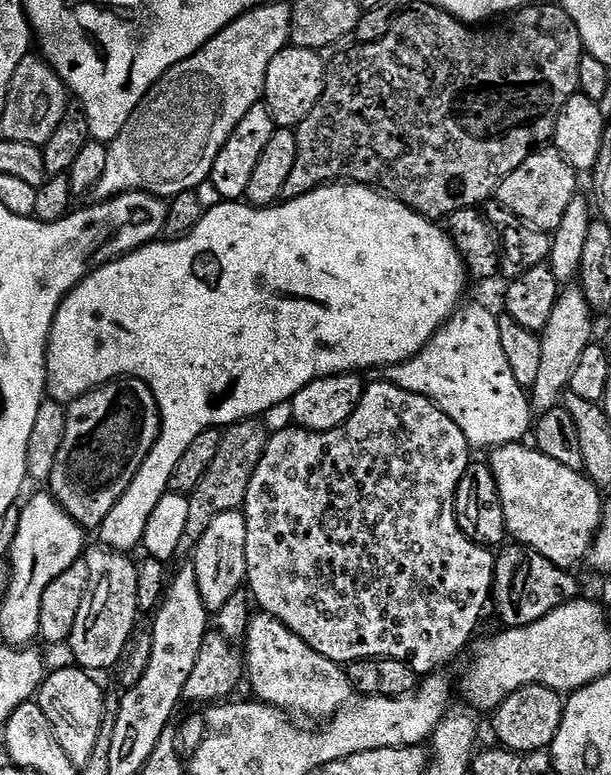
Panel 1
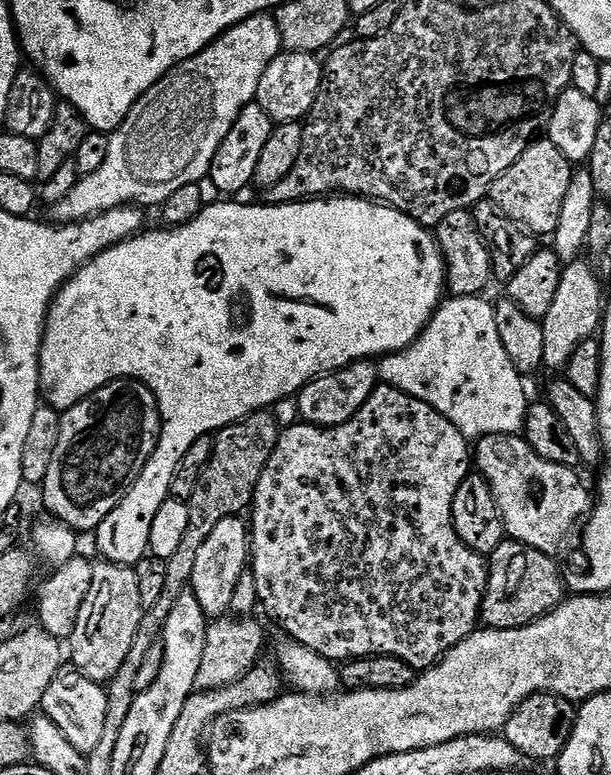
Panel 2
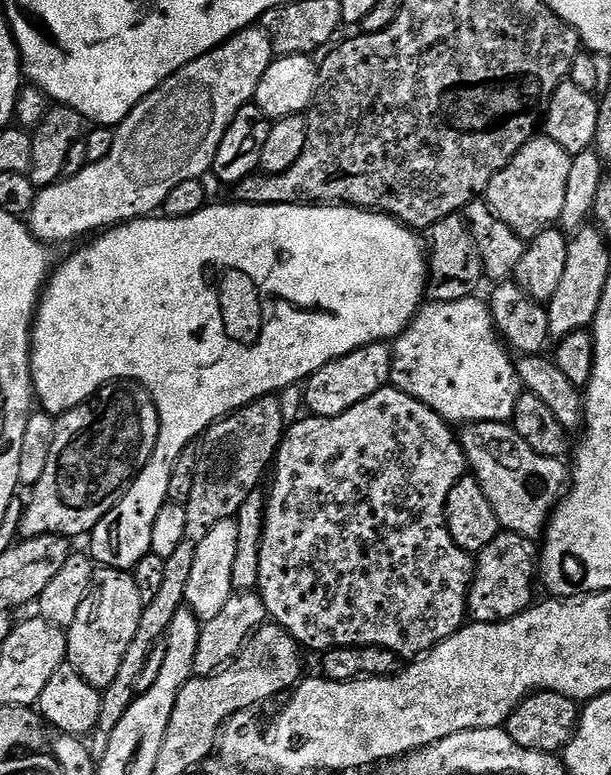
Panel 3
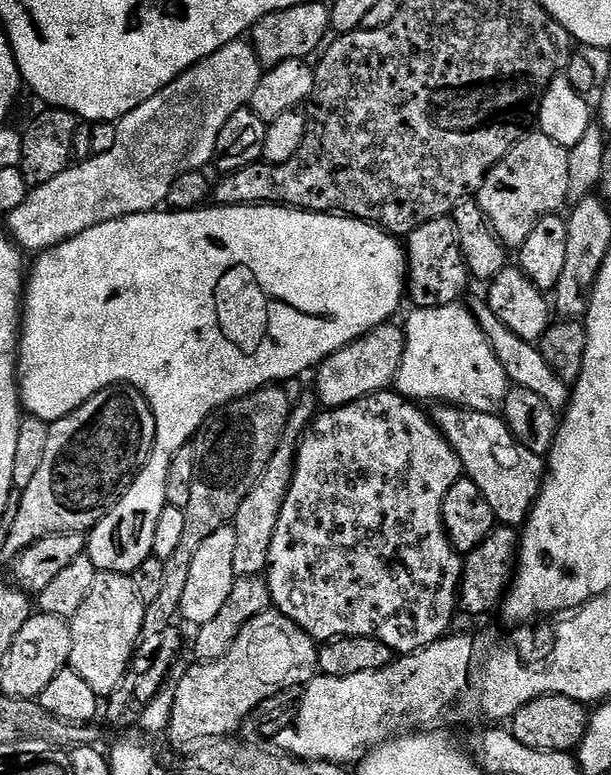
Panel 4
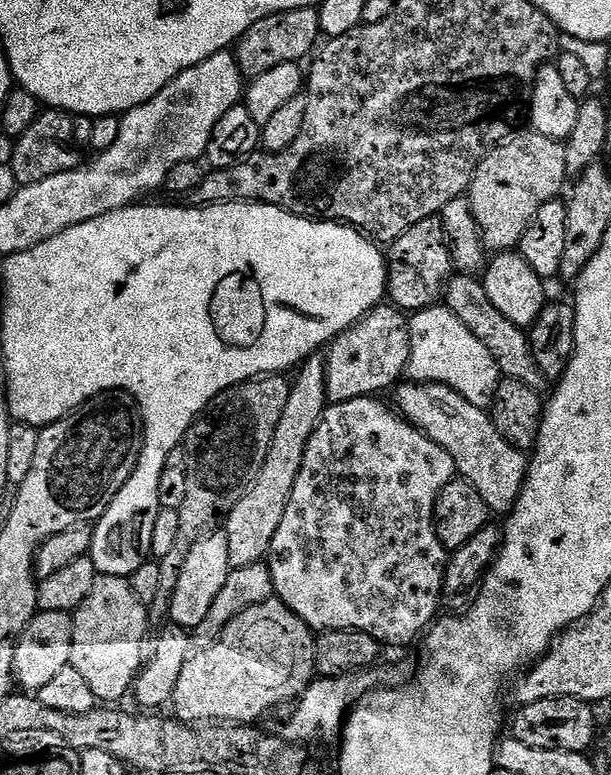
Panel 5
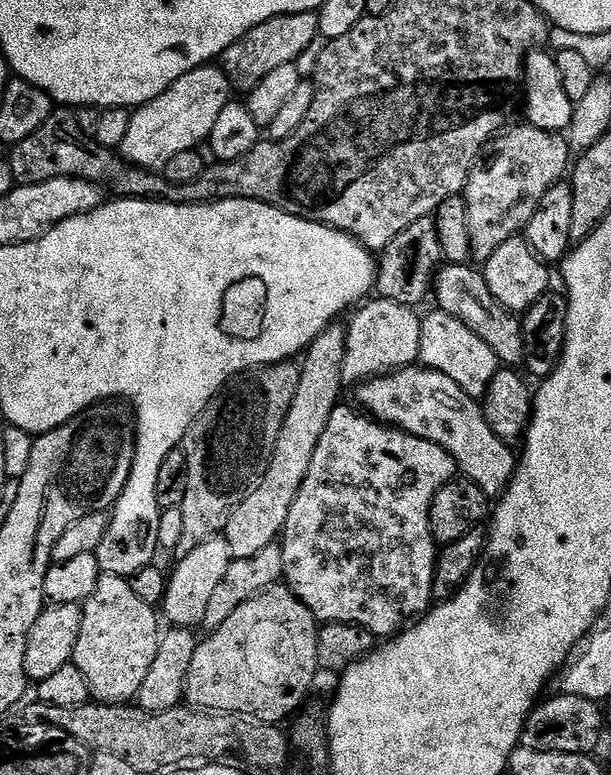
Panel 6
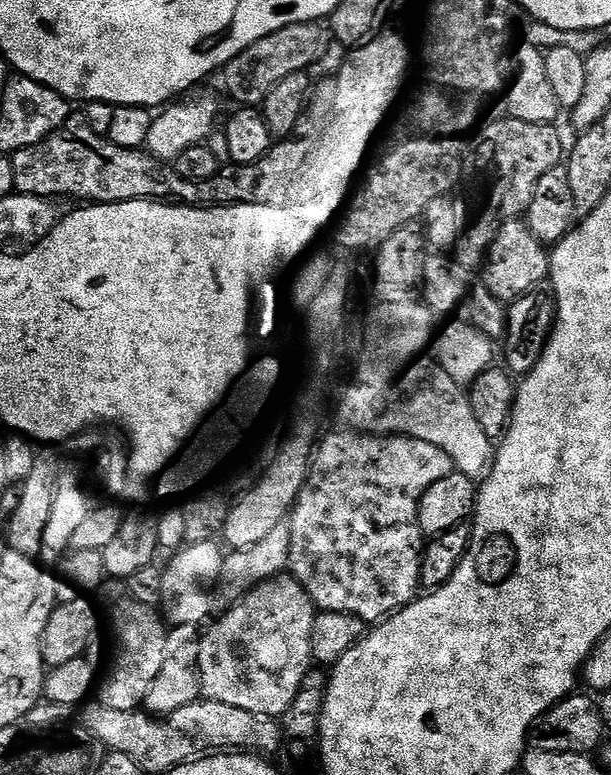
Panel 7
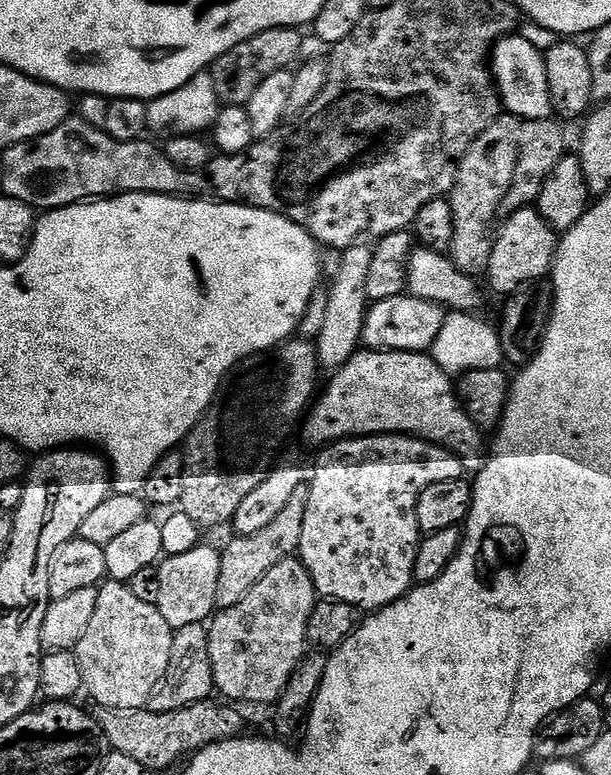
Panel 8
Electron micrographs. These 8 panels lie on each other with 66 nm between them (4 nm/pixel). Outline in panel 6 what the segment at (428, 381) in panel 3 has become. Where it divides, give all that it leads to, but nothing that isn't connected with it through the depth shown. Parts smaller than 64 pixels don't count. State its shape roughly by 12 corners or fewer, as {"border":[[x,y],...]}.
{"border":[[458,318],[421,319],[419,363],[484,397],[494,350]]}

